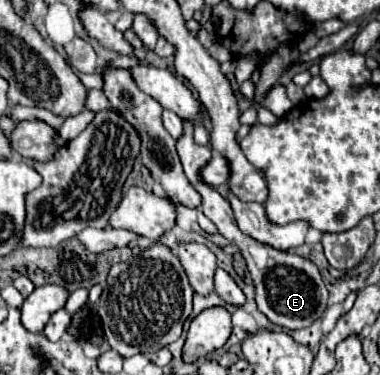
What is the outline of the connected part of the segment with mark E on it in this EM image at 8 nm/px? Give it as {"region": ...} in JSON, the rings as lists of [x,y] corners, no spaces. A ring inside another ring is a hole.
{"region":[[[183,123],[185,125],[185,133],[183,137],[177,141],[177,149],[179,149],[179,157],[183,163],[183,171],[189,179],[189,183],[195,187],[195,191],[203,197],[201,203],[201,211],[217,225],[219,233],[229,239],[229,243],[235,243],[245,261],[247,267],[251,271],[253,277],[253,285],[255,285],[255,299],[257,299],[257,307],[259,311],[273,323],[285,329],[303,329],[309,327],[313,321],[317,321],[323,311],[327,309],[327,299],[329,299],[329,291],[321,279],[321,273],[317,269],[317,265],[305,257],[287,253],[287,251],[279,251],[273,249],[265,243],[255,241],[251,235],[241,233],[235,217],[233,217],[233,209],[229,205],[229,201],[211,185],[207,185],[201,179],[201,169],[211,161],[211,149],[209,147],[199,147],[193,141],[193,125],[191,123]]]}

